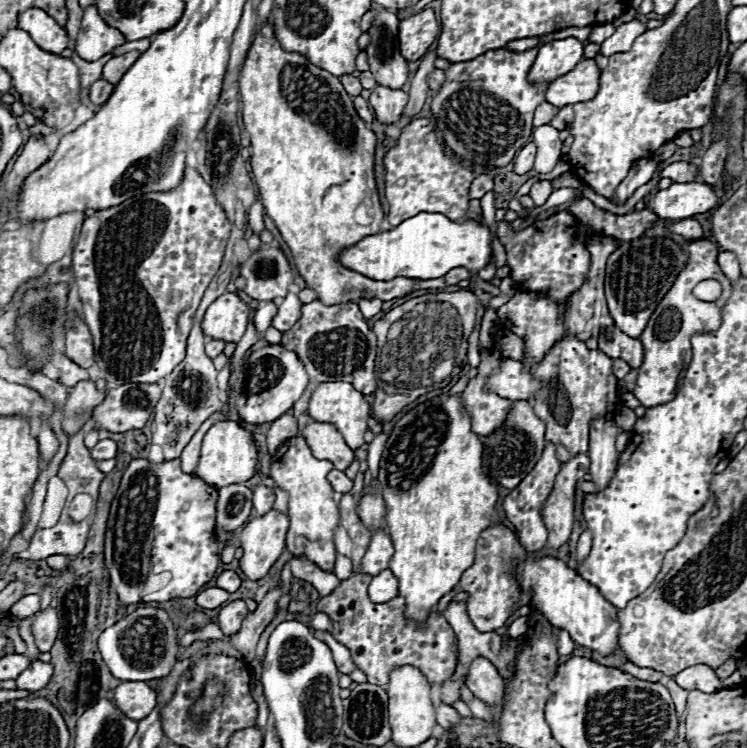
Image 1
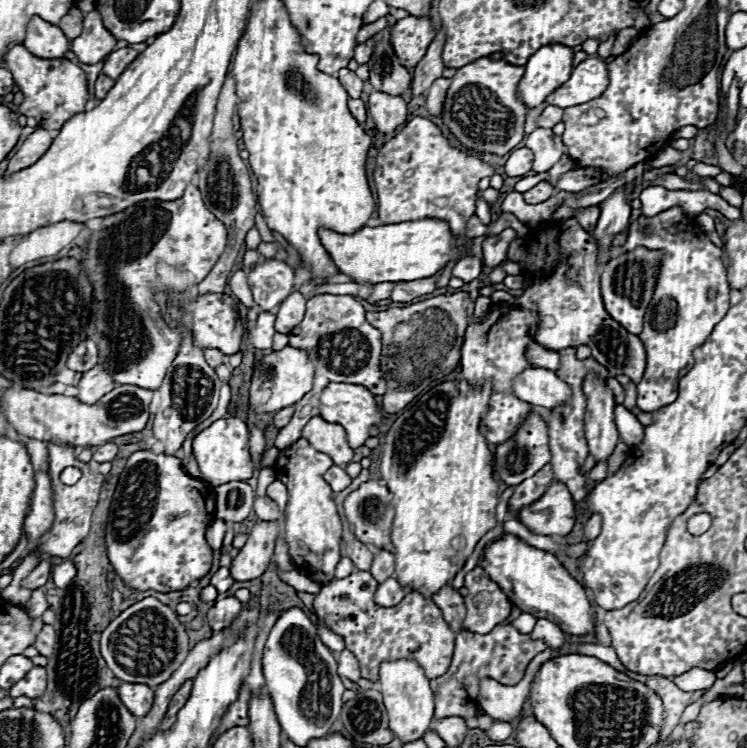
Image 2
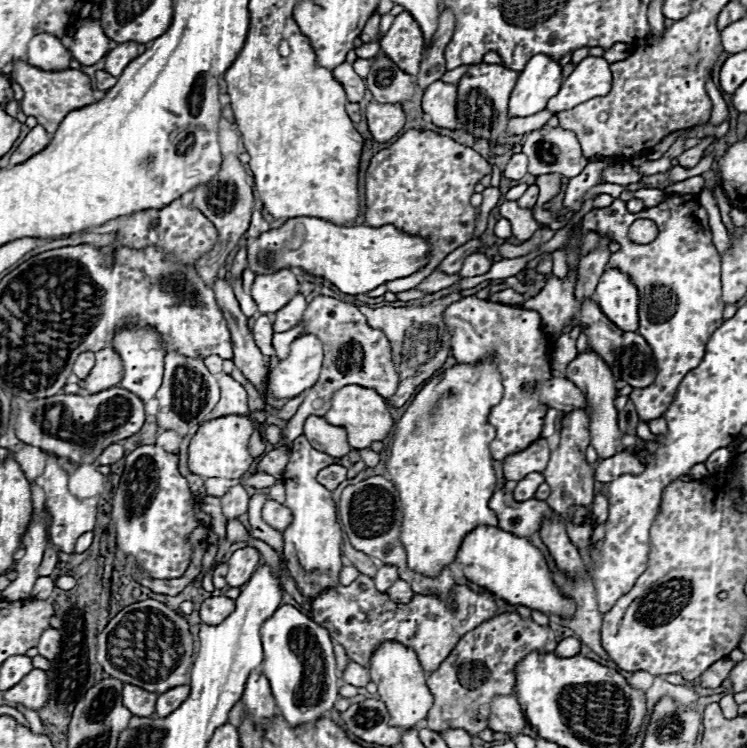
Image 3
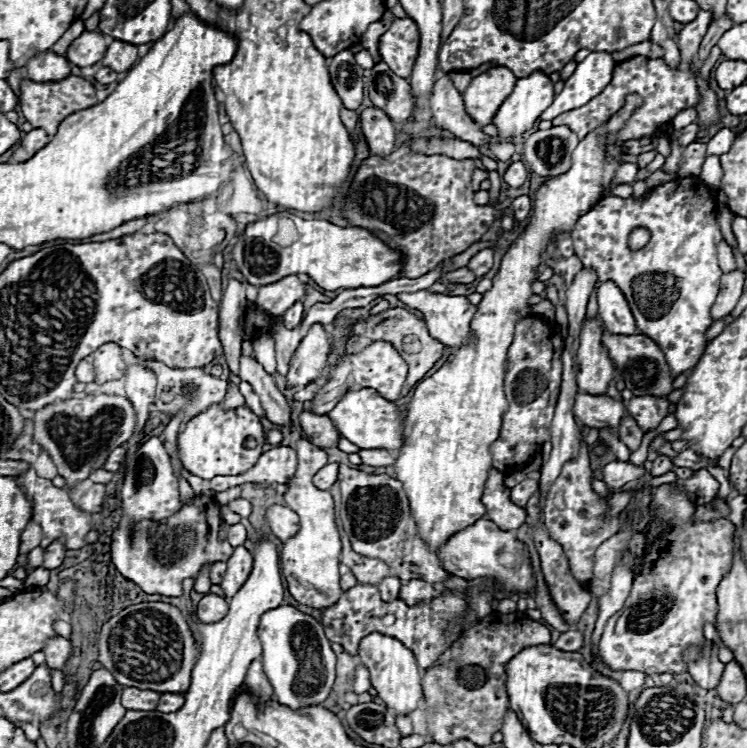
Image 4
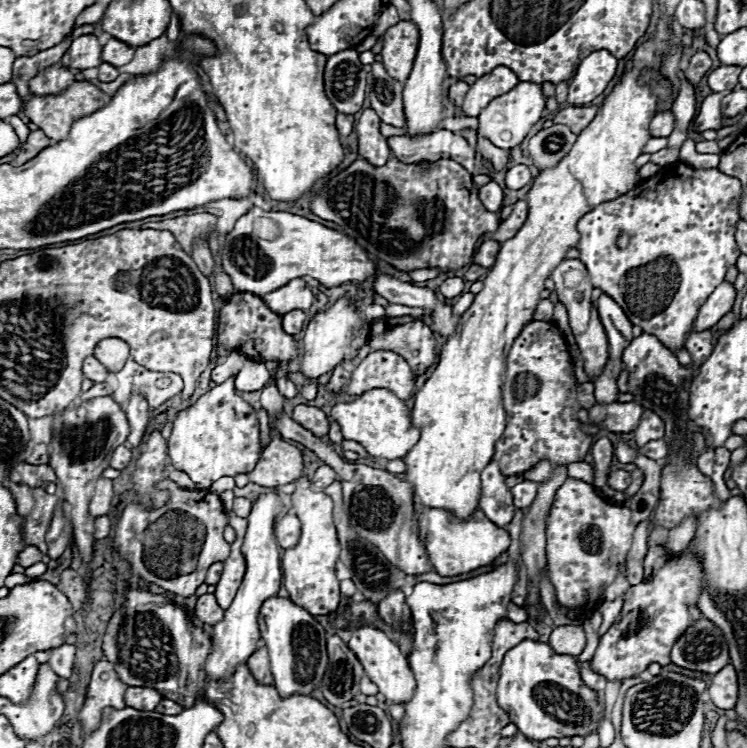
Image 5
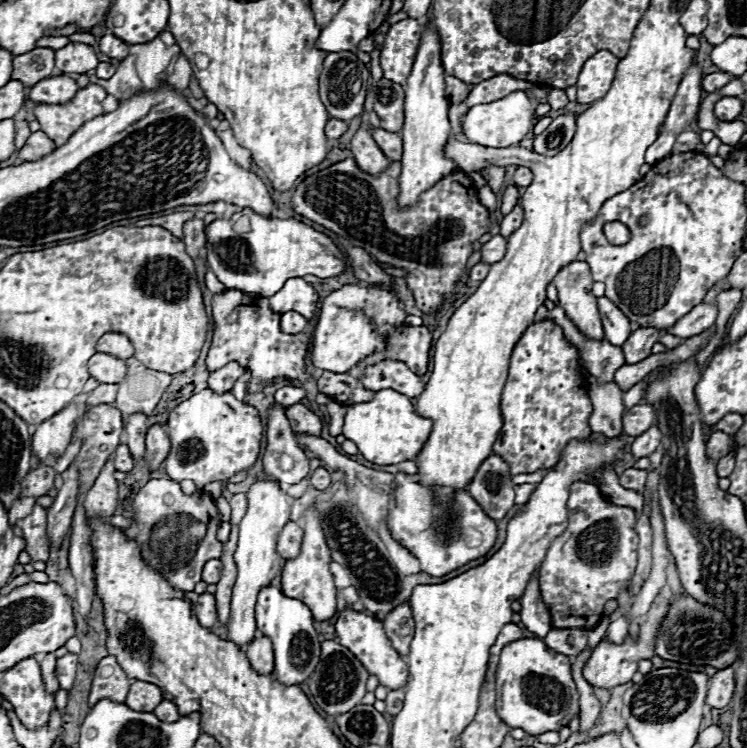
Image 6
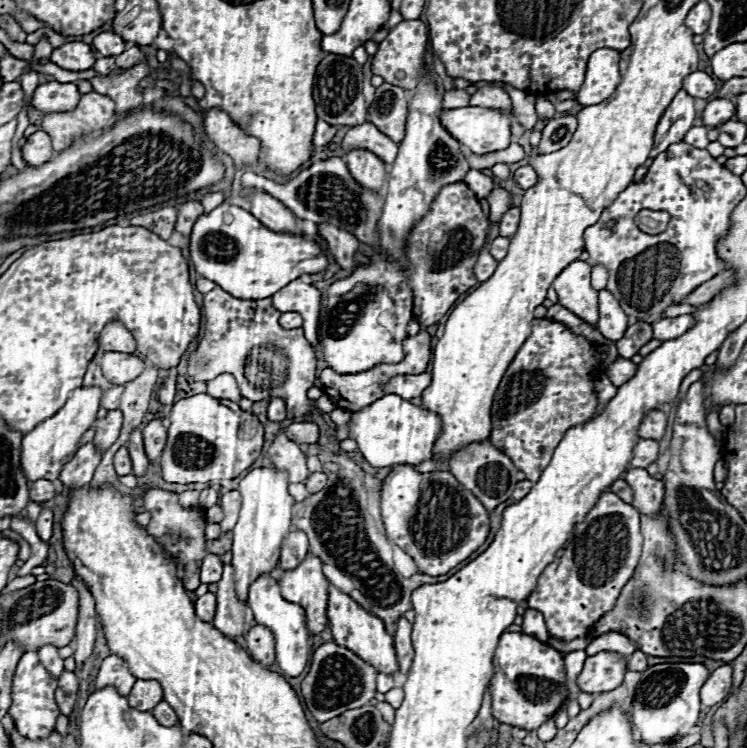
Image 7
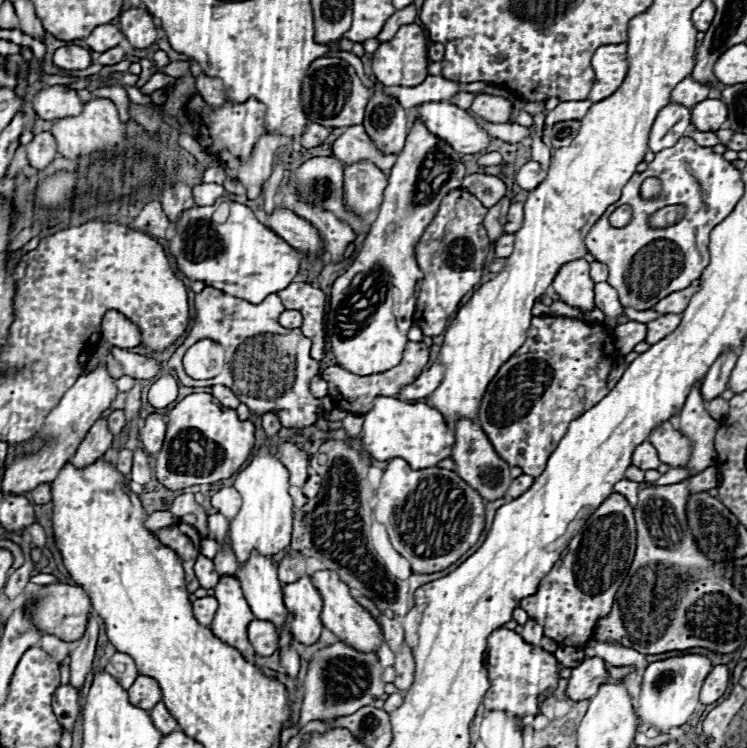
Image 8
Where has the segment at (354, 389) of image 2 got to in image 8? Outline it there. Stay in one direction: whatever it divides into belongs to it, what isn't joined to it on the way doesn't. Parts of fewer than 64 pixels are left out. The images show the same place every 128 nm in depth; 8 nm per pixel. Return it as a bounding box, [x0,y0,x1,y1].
[362,396,454,470]

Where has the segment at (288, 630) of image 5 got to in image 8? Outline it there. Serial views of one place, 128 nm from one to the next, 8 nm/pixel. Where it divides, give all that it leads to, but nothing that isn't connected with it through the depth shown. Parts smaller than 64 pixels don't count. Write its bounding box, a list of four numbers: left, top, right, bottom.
[234,550,300,678]

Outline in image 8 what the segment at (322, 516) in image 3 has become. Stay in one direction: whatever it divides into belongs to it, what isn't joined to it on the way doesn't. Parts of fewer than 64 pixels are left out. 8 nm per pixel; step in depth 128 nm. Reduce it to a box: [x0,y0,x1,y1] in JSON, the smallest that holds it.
[284,576,322,646]

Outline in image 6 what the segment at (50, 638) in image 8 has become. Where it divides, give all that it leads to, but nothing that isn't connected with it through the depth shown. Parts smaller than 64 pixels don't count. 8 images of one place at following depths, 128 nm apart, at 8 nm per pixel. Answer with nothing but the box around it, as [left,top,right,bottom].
[40,654,60,692]

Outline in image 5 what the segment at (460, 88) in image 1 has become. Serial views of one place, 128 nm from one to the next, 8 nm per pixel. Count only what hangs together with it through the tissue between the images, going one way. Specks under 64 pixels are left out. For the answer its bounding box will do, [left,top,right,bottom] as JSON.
[462,66,518,116]

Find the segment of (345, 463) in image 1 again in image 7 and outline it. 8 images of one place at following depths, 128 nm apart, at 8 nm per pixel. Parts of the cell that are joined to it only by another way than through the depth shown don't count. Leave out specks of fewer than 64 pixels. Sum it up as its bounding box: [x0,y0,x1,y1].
[188,286,319,444]

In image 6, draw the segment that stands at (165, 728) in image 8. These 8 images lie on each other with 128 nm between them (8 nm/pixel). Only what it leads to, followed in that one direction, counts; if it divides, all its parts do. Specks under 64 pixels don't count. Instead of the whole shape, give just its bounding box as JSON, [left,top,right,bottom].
[154,700,180,722]

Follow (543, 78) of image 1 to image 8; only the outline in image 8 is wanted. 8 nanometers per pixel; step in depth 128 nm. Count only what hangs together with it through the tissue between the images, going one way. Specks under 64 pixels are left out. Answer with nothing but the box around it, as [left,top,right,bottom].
[416,102,494,154]

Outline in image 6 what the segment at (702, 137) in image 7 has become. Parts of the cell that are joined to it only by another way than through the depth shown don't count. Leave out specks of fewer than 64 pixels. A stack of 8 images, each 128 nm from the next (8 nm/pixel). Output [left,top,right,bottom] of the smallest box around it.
[672,130,700,152]

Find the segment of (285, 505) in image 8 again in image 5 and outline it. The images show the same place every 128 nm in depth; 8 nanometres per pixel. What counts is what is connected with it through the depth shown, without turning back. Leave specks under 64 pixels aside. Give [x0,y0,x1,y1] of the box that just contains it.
[204,492,282,678]

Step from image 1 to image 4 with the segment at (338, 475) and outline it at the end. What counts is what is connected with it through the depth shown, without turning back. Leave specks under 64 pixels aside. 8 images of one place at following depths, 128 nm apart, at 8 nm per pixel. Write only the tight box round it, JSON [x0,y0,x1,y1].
[314,462,338,490]

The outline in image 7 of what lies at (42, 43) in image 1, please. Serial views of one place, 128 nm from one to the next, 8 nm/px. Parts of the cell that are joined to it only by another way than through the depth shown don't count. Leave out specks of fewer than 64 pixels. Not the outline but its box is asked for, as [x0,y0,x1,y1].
[32,82,80,114]

